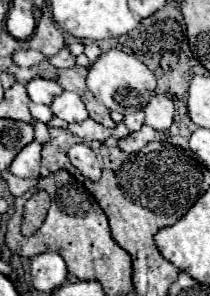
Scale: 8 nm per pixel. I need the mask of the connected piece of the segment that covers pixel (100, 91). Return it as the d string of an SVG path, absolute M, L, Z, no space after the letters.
M110 49L110 51L102 53L96 63L92 63L92 67L88 71L88 77L86 77L86 85L88 85L90 93L100 103L104 103L110 111L118 111L122 115L128 115L128 113L144 109L148 105L148 101L154 97L156 77L134 55L126 55L120 49Z

